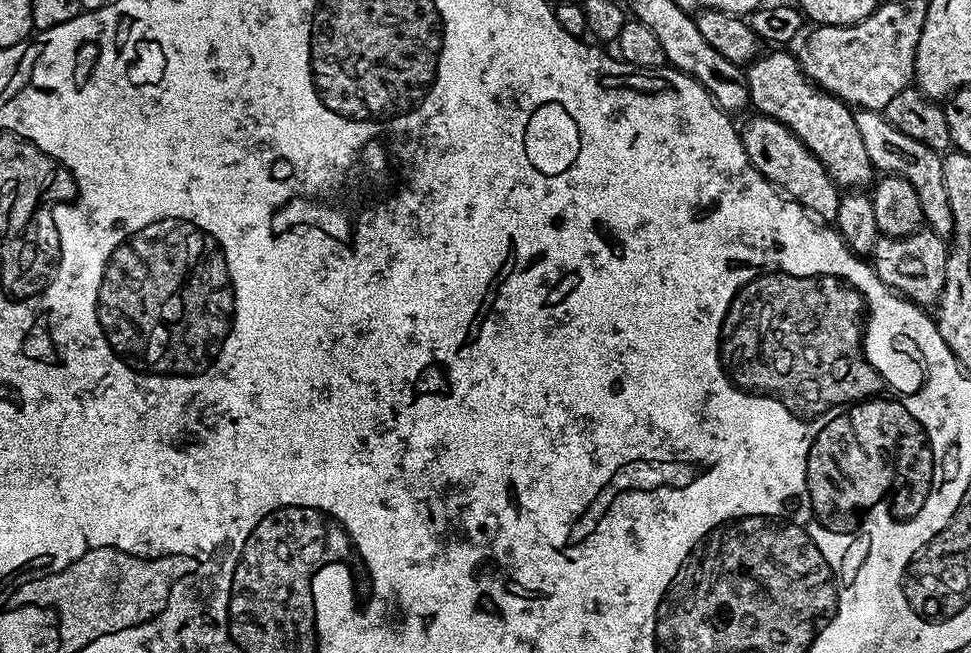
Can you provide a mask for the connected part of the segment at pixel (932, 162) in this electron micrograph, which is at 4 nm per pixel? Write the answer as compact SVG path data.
M856 112L858 131L862 134L862 142L866 142L866 154L870 154L873 169L880 174L891 174L906 178L921 203L924 224L940 237L947 237L952 230L952 211L950 198L946 194L944 181L944 161L941 153L930 146L910 138L910 134L902 134L880 112Z

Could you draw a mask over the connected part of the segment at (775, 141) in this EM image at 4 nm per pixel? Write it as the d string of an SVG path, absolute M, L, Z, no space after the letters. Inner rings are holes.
M752 114L745 122L744 128L739 129L740 140L744 143L746 158L758 170L758 174L765 176L771 184L776 185L790 200L798 201L804 211L811 214L817 221L835 221L838 214L838 202L842 195L841 189L828 174L822 162L806 150L806 146L782 122L769 116Z

